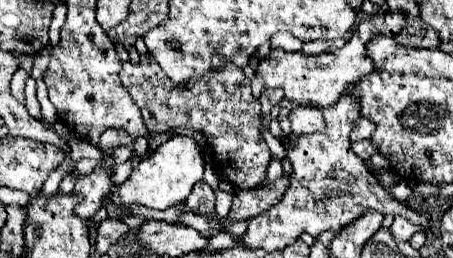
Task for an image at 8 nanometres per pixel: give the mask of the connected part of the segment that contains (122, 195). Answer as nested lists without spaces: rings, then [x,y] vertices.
[[[176,135],[164,145],[160,145],[148,159],[140,161],[140,165],[134,169],[132,177],[126,179],[112,195],[122,205],[144,205],[148,209],[168,209],[176,205],[180,199],[186,199],[194,187],[204,175],[204,161],[200,157],[198,143],[192,137]]]

